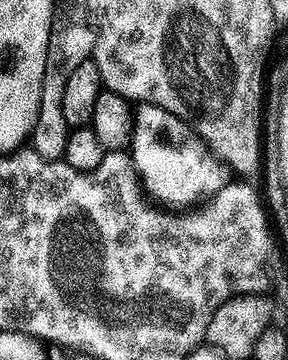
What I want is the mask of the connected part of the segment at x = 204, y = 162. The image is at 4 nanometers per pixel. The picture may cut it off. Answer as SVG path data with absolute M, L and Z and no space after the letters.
M137 103L130 125L130 163L143 191L153 201L161 200L164 204L192 204L195 200L203 201L215 196L216 191L224 187L226 178L220 174L220 166L213 157L207 151L199 152L194 145L187 144L174 133L182 126L176 116L153 104Z

